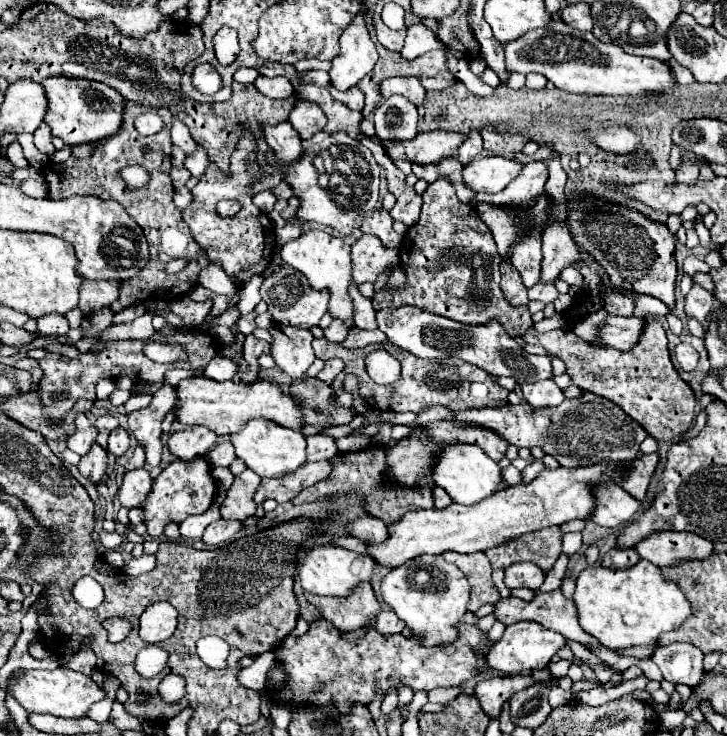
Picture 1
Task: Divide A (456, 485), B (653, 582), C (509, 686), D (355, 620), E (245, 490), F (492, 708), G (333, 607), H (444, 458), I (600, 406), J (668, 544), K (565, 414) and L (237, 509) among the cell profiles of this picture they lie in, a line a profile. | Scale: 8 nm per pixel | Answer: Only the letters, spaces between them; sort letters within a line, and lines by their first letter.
A H
B
C F
D G
E L
I K
J

